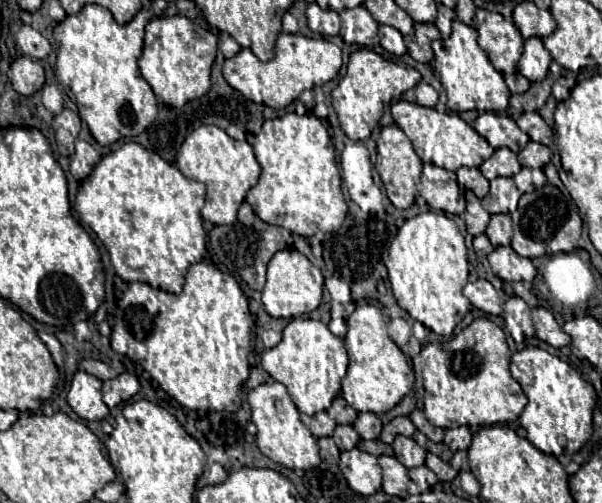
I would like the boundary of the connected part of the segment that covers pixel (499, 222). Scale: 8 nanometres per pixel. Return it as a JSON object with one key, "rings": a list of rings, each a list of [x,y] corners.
{"rings":[[[491,215],[491,223],[487,227],[487,237],[489,241],[499,247],[499,245],[509,245],[513,237],[511,229],[511,217],[509,215]]]}

